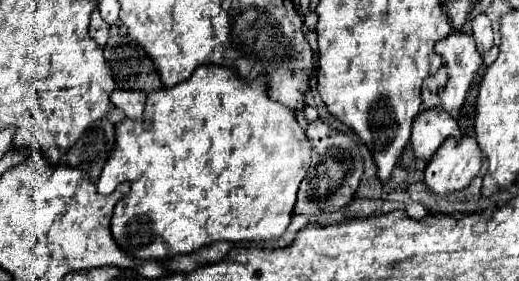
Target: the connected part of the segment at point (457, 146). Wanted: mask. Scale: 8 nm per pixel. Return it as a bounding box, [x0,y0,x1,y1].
[426,137,484,193]

